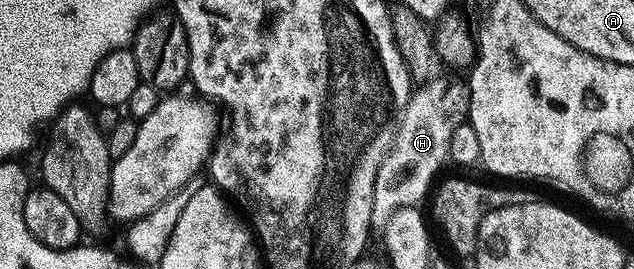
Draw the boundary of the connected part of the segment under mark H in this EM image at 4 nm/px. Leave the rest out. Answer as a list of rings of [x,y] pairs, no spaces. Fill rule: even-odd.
[[[436,77],[416,90],[403,104],[402,119],[393,128],[390,148],[378,167],[372,196],[377,214],[391,215],[398,209],[419,206],[419,201],[429,196],[437,180],[436,172],[449,158],[450,135],[468,114],[469,87],[463,80],[448,84],[446,80]]]

